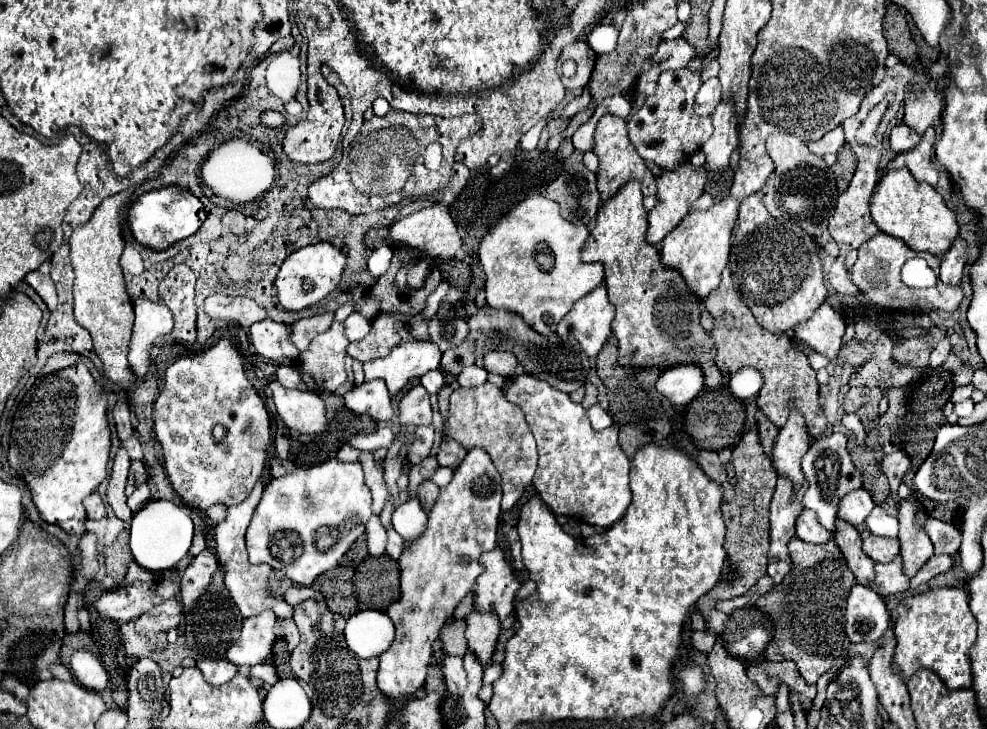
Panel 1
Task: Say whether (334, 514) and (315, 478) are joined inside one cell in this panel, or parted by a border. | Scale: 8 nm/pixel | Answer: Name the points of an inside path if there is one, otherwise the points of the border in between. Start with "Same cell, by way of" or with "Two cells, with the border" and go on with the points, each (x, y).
Same cell, by way of (316, 498)

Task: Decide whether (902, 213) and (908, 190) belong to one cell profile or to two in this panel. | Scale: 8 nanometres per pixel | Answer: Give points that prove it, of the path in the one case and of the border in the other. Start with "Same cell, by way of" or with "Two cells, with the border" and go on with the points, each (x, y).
Same cell, by way of (914, 202)

